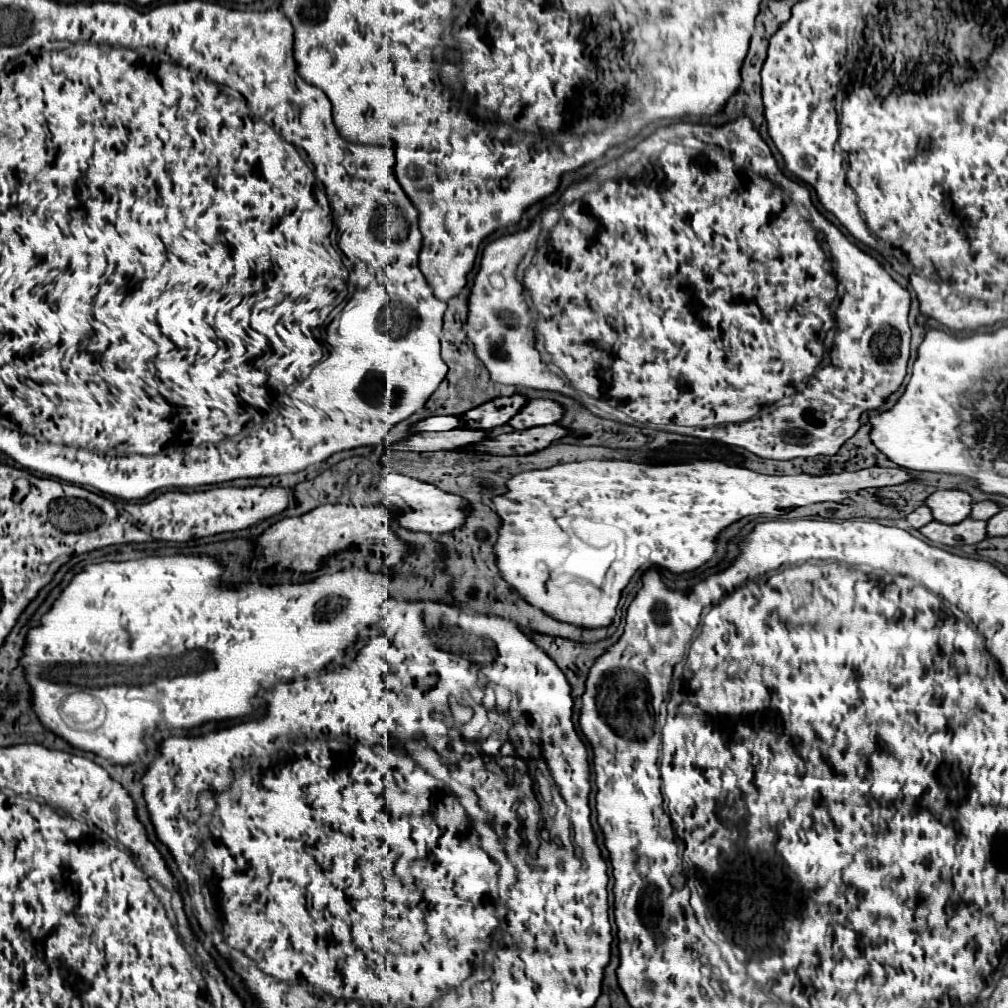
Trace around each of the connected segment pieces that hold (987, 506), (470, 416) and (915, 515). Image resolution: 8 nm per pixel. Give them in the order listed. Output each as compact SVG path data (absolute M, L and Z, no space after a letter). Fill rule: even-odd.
M986 500L986 502L978 502L978 504L972 504L972 518L974 520L984 520L984 522L988 522L994 514L998 514L998 506L994 504L994 502L990 502L990 500Z
M514 394L510 398L496 398L490 400L478 408L472 408L458 418L462 420L462 428L468 430L492 430L502 424L506 424L522 406L526 404L526 398L520 394Z
M920 506L920 508L914 510L912 514L908 514L906 520L908 520L908 524L910 524L912 528L922 528L922 526L926 526L928 522L932 522L930 508L928 508L928 506Z

